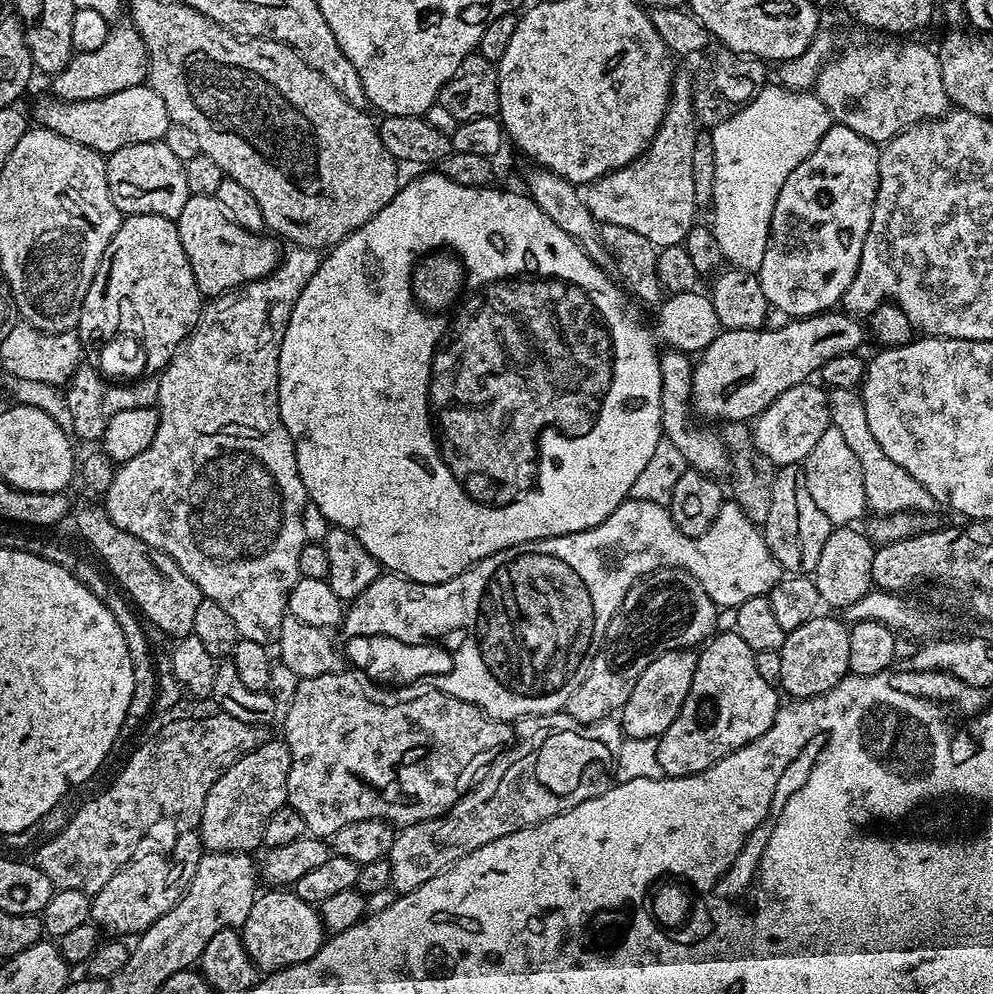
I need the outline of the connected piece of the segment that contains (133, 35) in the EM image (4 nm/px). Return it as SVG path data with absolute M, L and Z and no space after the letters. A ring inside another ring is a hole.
M125 20L125 22L118 25L115 23L109 27L106 40L102 42L98 50L75 53L67 67L51 77L52 88L50 88L50 92L58 100L93 100L94 98L112 95L130 87L143 85L147 79L147 74L148 48L140 38L139 32L136 31L135 27Z

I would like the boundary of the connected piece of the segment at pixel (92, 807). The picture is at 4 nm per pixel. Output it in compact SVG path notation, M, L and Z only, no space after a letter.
M224 712L210 718L165 723L156 740L144 744L128 760L128 765L120 772L120 777L105 790L101 796L88 800L76 812L76 817L57 834L48 840L36 852L36 867L50 878L56 888L82 890L95 894L118 874L141 851L140 839L159 822L163 816L184 816L188 811L199 810L204 804L210 786L225 772L234 766L246 754L250 754L266 739L265 729L255 724L238 722Z

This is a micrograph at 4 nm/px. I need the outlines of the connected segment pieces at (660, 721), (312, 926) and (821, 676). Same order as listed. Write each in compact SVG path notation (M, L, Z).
M692 650L683 652L667 652L646 670L634 682L634 690L630 690L630 698L626 698L624 707L619 709L618 723L621 733L630 739L652 739L664 735L665 730L678 718L678 710L682 710L682 702L686 702L686 694L692 685L694 678L694 666L697 653Z
M268 890L265 896L264 893L257 895L239 933L245 954L264 974L281 972L284 968L314 958L314 954L318 954L326 939L319 911L302 898L298 898L292 890Z
M818 614L810 622L802 622L793 632L784 637L779 654L782 658L781 689L789 692L789 697L820 696L828 692L838 682L849 675L850 634L849 625L843 619Z

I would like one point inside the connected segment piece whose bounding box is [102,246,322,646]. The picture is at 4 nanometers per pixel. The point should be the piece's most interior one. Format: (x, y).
(218, 489)

